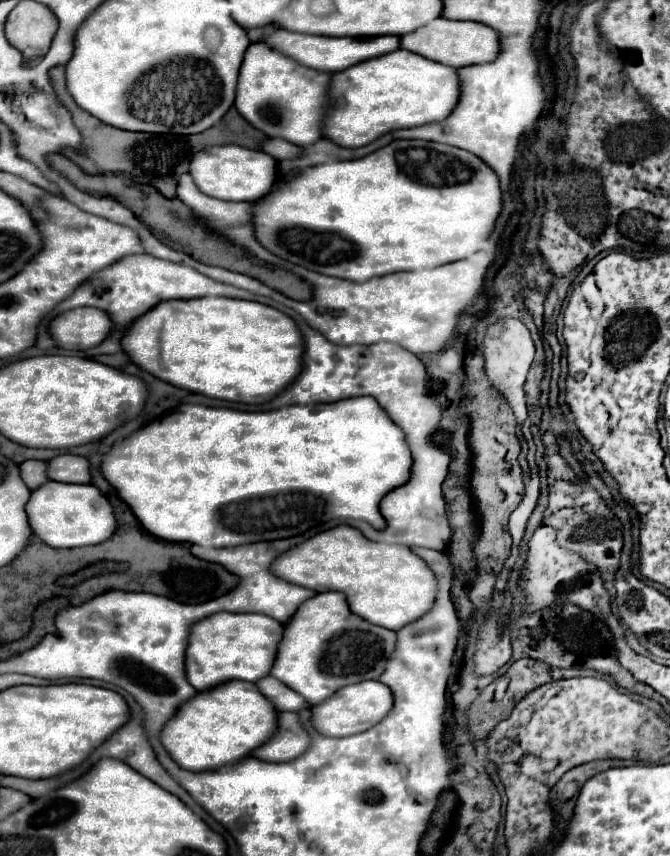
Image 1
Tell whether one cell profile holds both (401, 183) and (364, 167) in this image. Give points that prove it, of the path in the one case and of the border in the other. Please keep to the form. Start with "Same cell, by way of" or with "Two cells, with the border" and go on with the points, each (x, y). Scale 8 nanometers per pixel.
Same cell, by way of (380, 177)

